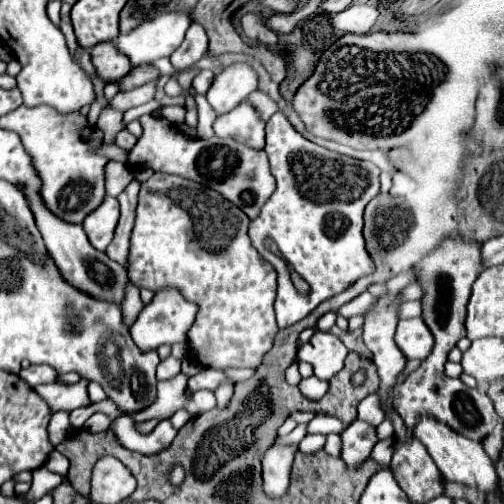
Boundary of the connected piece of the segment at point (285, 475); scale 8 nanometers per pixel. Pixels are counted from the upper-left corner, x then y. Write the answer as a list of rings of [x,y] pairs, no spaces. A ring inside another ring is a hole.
[[[298,443],[272,447],[262,461],[262,477],[264,491],[270,497],[282,497],[290,485],[290,469],[294,463],[294,455],[298,453]]]

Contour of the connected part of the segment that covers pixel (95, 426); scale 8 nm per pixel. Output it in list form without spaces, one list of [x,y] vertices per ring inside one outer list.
[[[96,413],[96,415],[92,415],[92,419],[88,419],[86,423],[84,423],[84,429],[88,429],[88,431],[92,431],[92,433],[100,433],[100,431],[106,431],[108,427],[110,427],[110,419],[108,419],[108,415],[104,415],[104,413]]]

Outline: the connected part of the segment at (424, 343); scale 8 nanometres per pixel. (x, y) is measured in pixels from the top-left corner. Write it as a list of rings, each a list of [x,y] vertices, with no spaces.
[[[422,317],[402,319],[396,329],[396,343],[408,359],[426,359],[434,347],[434,337]]]

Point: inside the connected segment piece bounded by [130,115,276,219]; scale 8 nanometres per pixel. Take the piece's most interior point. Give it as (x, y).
(205, 161)

